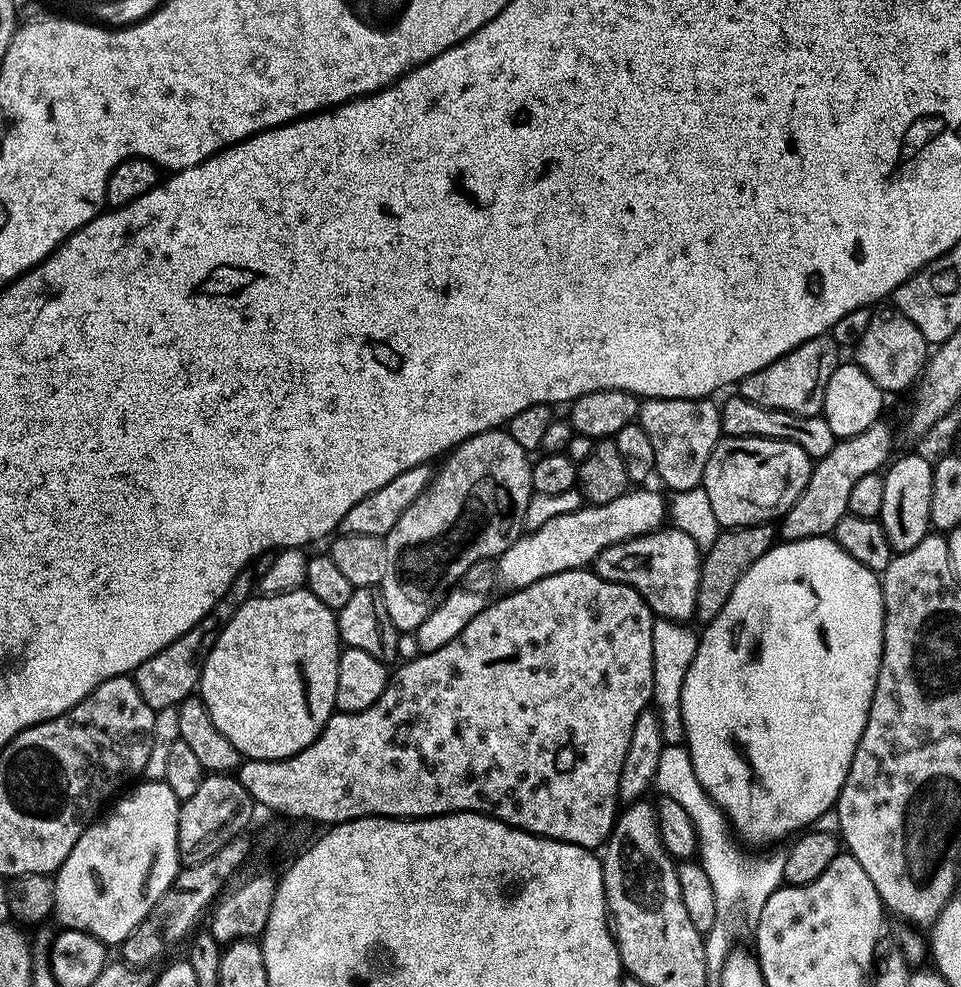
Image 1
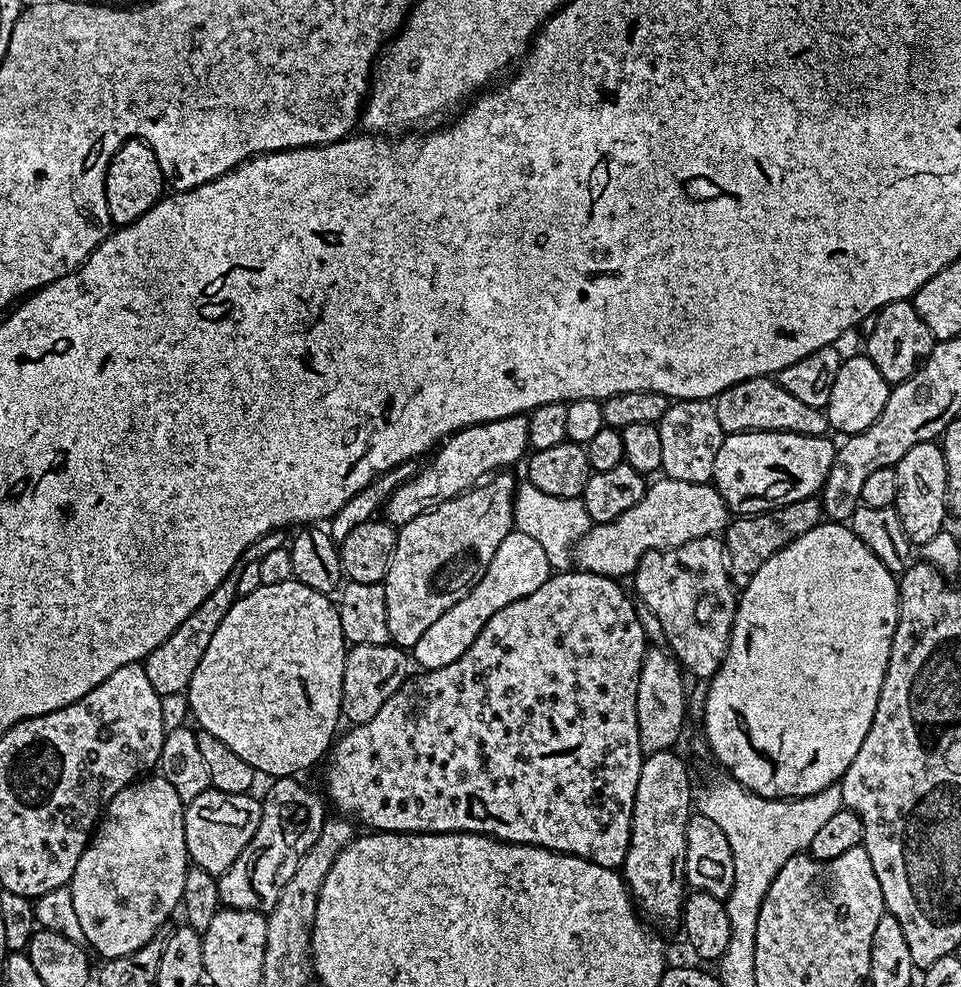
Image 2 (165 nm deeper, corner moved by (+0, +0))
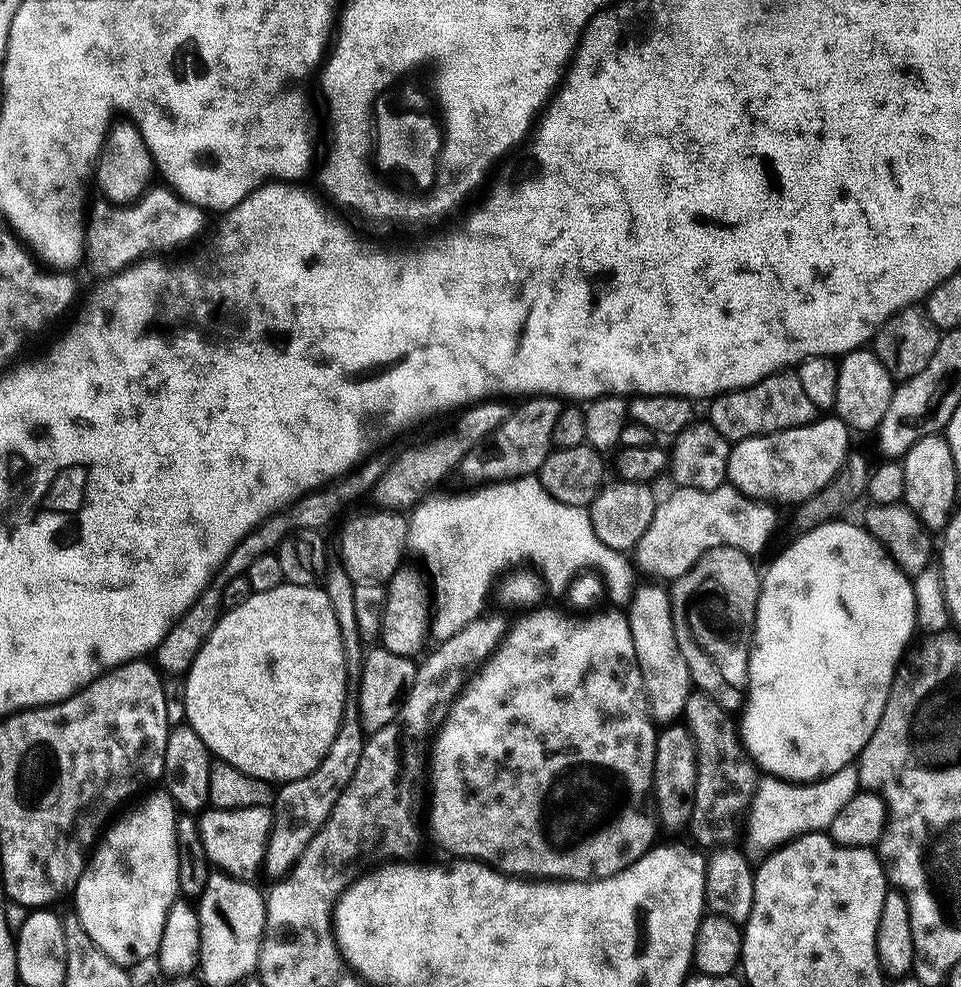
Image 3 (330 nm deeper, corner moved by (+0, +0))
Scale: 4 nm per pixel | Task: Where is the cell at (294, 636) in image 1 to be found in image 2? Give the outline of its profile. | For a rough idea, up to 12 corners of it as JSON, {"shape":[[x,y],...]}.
{"shape":[[294,578],[222,618],[191,719],[268,778],[342,724],[340,610]]}

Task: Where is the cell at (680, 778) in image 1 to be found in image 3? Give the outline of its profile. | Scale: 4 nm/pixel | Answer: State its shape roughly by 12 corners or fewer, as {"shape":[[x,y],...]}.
{"shape":[[859,767],[811,782],[764,778],[748,840],[775,850],[827,829],[860,788]]}

